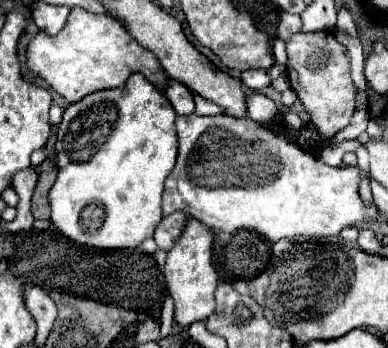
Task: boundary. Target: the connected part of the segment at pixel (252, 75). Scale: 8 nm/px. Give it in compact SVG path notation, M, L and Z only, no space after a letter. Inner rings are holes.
M244 70L240 78L242 78L242 82L244 82L248 88L252 88L252 90L260 90L260 88L270 86L268 70Z

